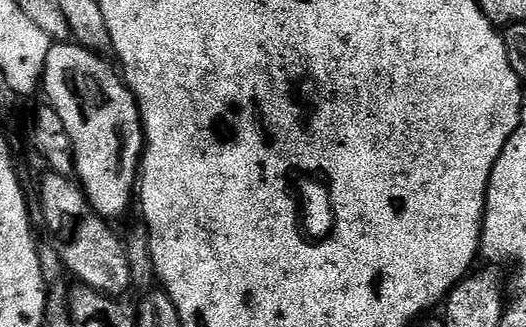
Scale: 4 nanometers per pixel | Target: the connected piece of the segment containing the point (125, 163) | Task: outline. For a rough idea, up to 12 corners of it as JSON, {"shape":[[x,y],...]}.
{"shape":[[80,43],[47,53],[75,177],[101,217],[134,204],[145,152],[122,74]]}

